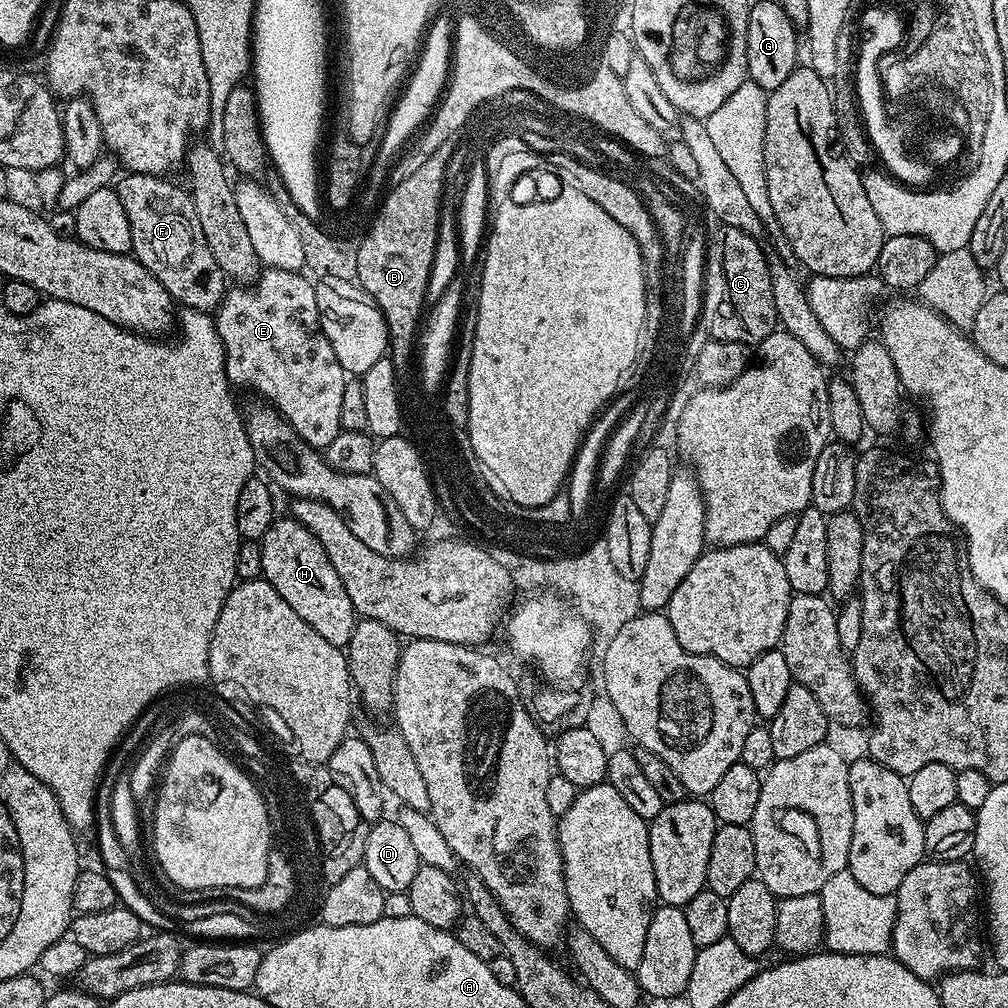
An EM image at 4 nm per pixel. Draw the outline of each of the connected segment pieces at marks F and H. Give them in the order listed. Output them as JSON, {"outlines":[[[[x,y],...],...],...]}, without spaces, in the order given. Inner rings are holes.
{"outlines":[[[[136,172],[121,175],[115,181],[122,210],[126,210],[130,222],[131,255],[162,282],[177,305],[212,314],[224,300],[226,277],[206,244],[191,193],[170,181]]],[[[277,518],[273,520],[270,530],[266,530],[264,539],[259,541],[259,546],[262,554],[263,579],[268,580],[270,586],[274,586],[274,590],[278,590],[278,594],[282,594],[286,602],[290,602],[298,618],[302,618],[302,622],[310,622],[310,626],[314,626],[314,630],[318,630],[318,634],[322,634],[326,642],[339,648],[347,646],[352,637],[358,613],[350,602],[350,594],[346,594],[346,586],[342,586],[342,578],[338,578],[338,570],[330,566],[330,558],[326,558],[326,550],[322,550],[318,538],[314,538],[314,534],[306,530],[306,526],[302,526],[294,519]]]]}

